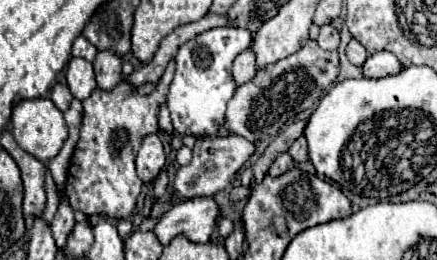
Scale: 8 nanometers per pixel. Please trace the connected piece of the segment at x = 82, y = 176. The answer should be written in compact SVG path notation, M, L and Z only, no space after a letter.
M174 61L166 73L158 79L154 93L142 97L130 93L130 83L120 81L114 89L96 89L90 99L84 101L84 119L80 127L80 141L72 153L68 167L66 193L72 209L84 215L102 215L110 219L126 219L136 205L142 191L142 181L136 175L134 157L142 139L150 133L158 133L158 105L166 101L166 87L174 75Z

